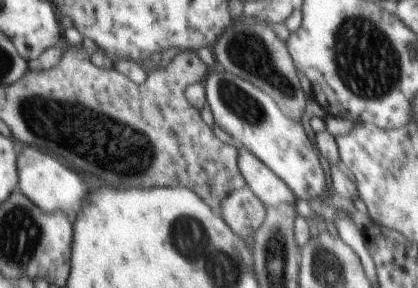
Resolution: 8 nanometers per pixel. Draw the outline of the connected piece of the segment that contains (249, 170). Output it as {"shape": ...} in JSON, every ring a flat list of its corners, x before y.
{"shape":[[236,143,236,147,238,169,246,186,265,206,295,203,294,194,282,179,244,146]]}

